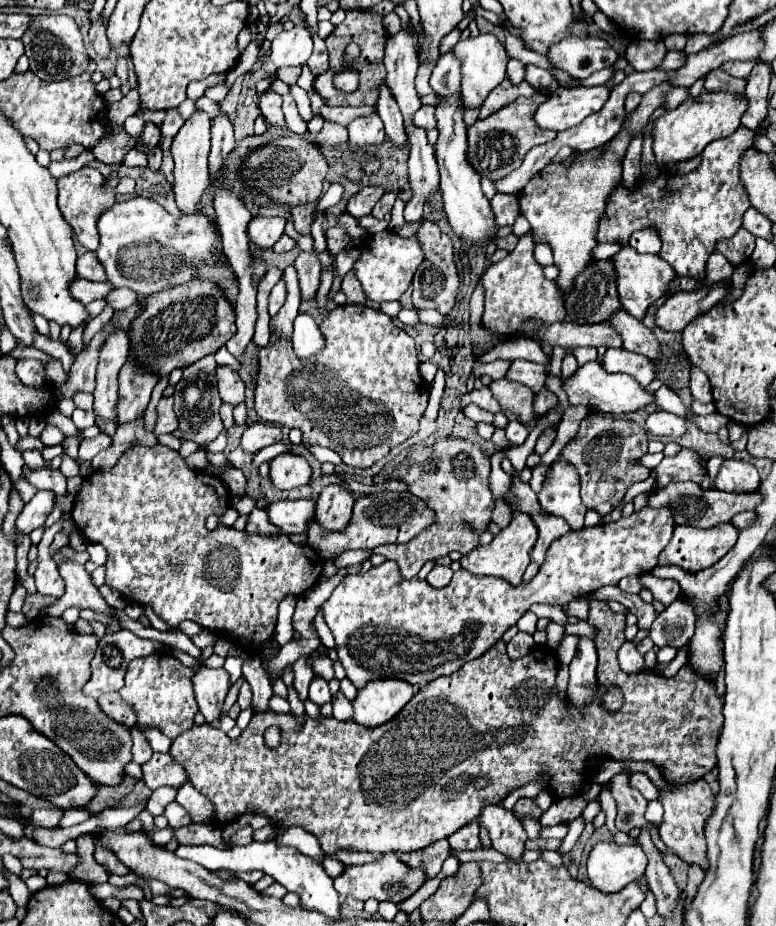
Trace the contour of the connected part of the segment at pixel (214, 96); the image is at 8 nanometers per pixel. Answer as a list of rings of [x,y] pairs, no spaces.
[[[223,82],[221,84],[217,84],[216,86],[208,88],[205,91],[205,96],[207,96],[208,98],[210,98],[215,102],[223,101],[225,98],[225,95],[227,95],[227,92],[229,90],[230,90],[230,86],[227,86],[226,83]]]

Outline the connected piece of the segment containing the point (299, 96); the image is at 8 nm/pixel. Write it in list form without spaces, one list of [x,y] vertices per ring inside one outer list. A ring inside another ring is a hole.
[[[295,84],[291,86],[291,95],[297,103],[300,116],[303,118],[303,120],[308,122],[313,114],[307,92]]]

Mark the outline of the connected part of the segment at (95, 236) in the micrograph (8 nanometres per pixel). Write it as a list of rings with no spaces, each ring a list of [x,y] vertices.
[[[83,166],[81,170],[61,176],[57,180],[59,186],[59,210],[63,212],[65,220],[73,228],[77,240],[91,252],[97,250],[99,244],[99,232],[97,232],[97,220],[99,216],[115,204],[115,190],[109,186],[109,180],[103,178],[103,174],[91,166]]]

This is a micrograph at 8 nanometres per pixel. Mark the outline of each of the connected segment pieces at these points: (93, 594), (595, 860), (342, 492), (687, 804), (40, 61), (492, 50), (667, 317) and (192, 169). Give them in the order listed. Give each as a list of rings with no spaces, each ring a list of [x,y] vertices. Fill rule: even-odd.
[[[63,564],[59,566],[59,572],[65,580],[65,594],[51,606],[47,608],[49,616],[61,616],[65,608],[77,606],[77,608],[89,608],[93,612],[101,612],[105,616],[111,618],[111,622],[107,624],[107,632],[119,632],[121,624],[119,618],[115,616],[115,608],[111,608],[99,594],[99,590],[93,586],[93,582],[89,580],[87,570],[81,564]]]
[[[597,842],[587,860],[587,874],[593,888],[601,892],[619,892],[629,882],[637,880],[647,866],[647,856],[641,846]]]
[[[327,486],[319,500],[317,500],[317,522],[321,528],[327,528],[329,532],[337,532],[345,526],[349,526],[351,514],[353,514],[355,498],[351,492],[347,492],[343,486]]]
[[[699,778],[695,782],[689,784],[669,784],[665,780],[667,788],[659,790],[659,802],[663,804],[663,822],[659,826],[659,834],[661,840],[665,842],[665,846],[675,852],[679,858],[683,858],[689,864],[699,864],[701,868],[707,866],[707,856],[705,856],[705,834],[703,834],[703,826],[707,816],[711,814],[713,806],[715,806],[715,794],[711,792],[709,784]]]
[[[59,14],[31,16],[29,32],[25,32],[23,36],[23,44],[25,44],[25,54],[31,62],[31,70],[41,80],[65,80],[83,72],[87,74],[95,72],[95,66],[85,52],[81,32],[71,16],[59,16]]]
[[[479,34],[475,38],[459,40],[453,52],[457,52],[457,58],[461,60],[461,96],[465,108],[479,108],[487,94],[505,78],[505,64],[509,60],[505,48],[493,34]]]
[[[717,282],[701,286],[693,292],[677,292],[665,300],[655,312],[655,326],[665,332],[681,332],[695,316],[707,312],[725,296],[725,284]]]
[[[203,110],[193,112],[189,120],[181,126],[181,130],[173,136],[171,154],[175,160],[175,200],[177,206],[185,214],[193,214],[197,210],[197,204],[201,200],[203,190],[209,184],[209,172],[207,172],[207,156],[209,156],[209,116]]]

